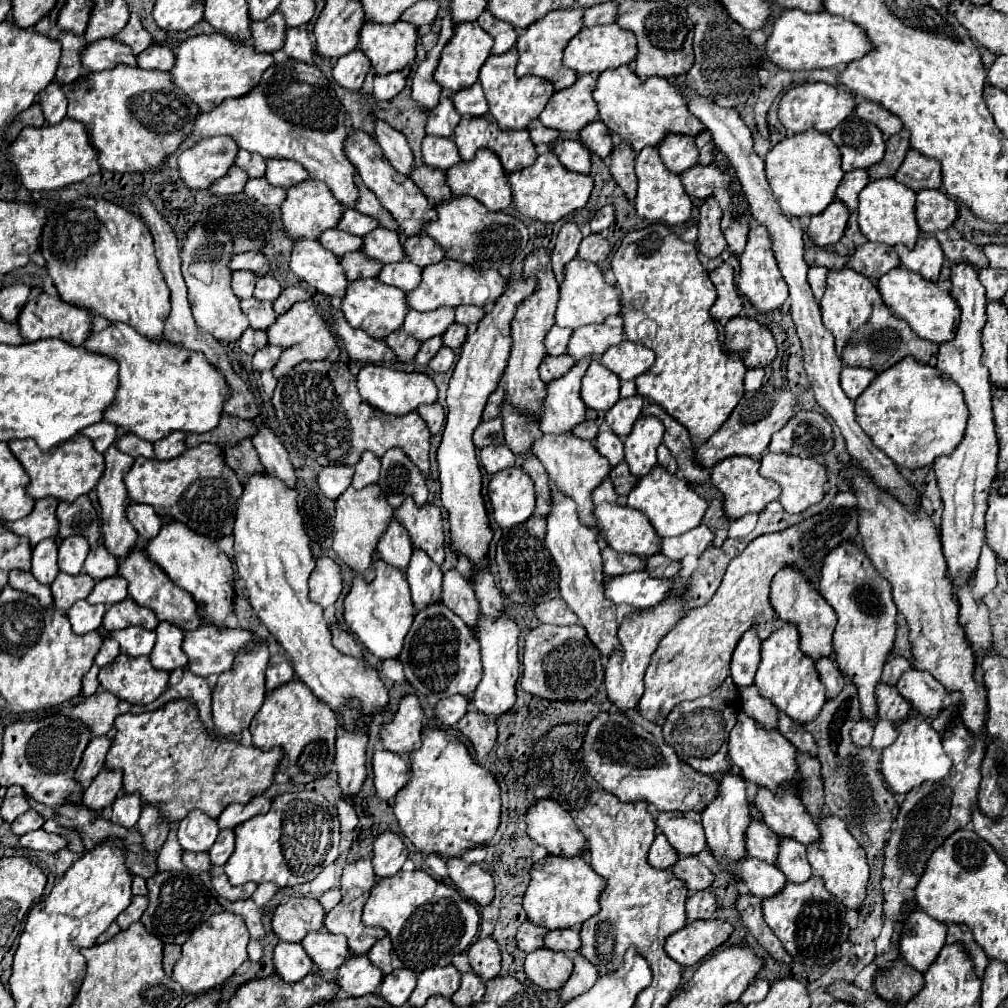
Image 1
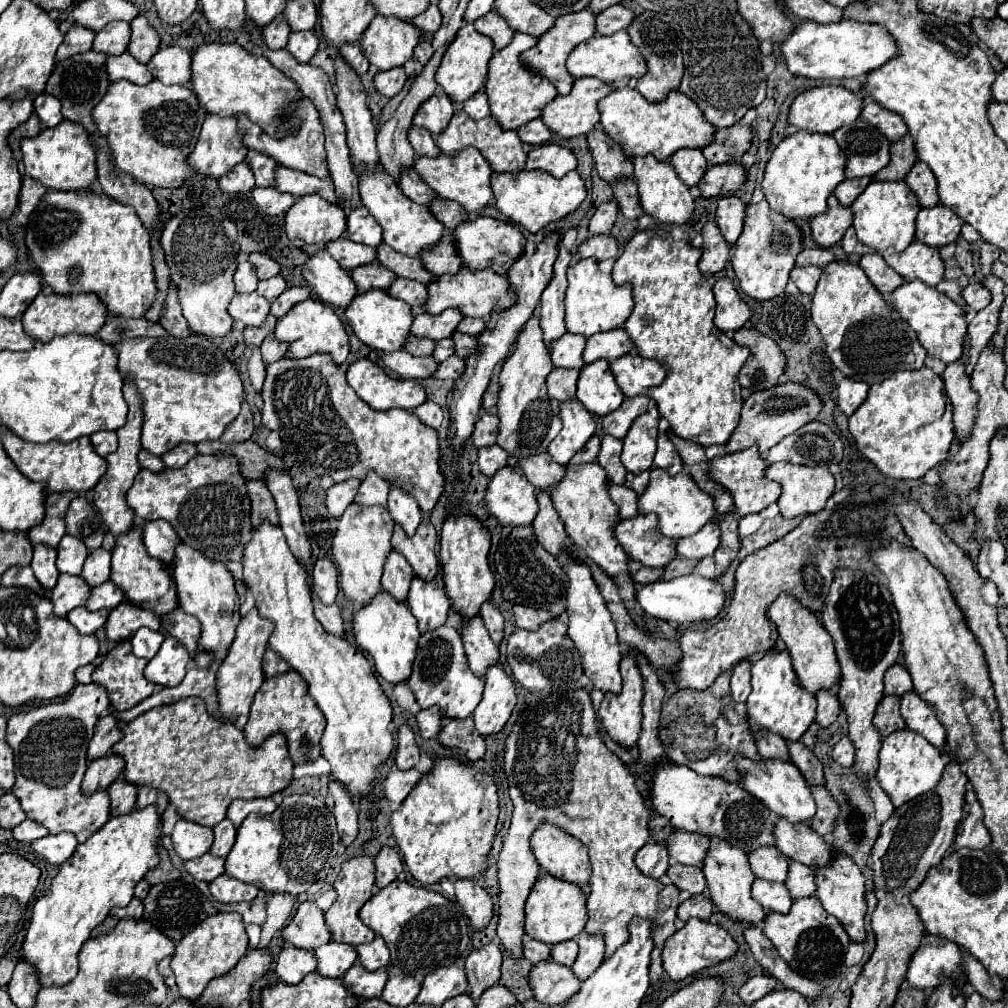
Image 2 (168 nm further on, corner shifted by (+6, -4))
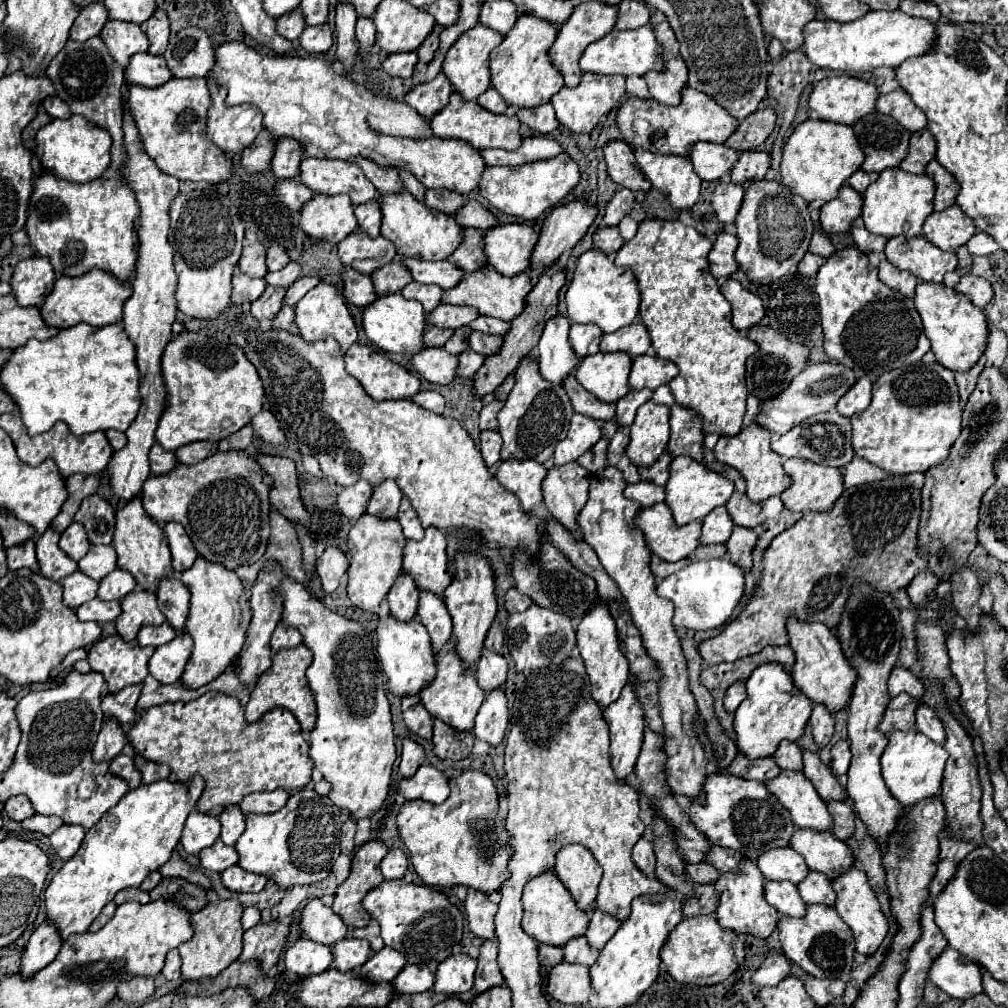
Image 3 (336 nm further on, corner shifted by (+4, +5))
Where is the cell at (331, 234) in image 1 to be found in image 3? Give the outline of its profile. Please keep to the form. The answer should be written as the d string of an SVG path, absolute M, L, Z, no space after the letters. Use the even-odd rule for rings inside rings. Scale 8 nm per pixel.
M361 230L351 232L337 244L337 248L341 262L363 274L371 274L375 268L391 262L397 254L393 242L385 240L383 236L369 238Z

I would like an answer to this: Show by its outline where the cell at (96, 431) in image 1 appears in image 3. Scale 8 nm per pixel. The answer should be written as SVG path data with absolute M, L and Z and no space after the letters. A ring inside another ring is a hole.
M107 430L107 432L105 432L105 436L107 436L109 444L113 446L113 450L121 450L121 448L123 448L123 444L127 442L125 434L123 434L123 432L119 432L119 430Z

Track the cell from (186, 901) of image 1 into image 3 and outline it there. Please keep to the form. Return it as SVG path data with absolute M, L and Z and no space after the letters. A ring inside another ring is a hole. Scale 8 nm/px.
M163 878L151 892L151 900L167 900L189 914L199 912L201 908L207 906L207 890L191 884L183 878Z

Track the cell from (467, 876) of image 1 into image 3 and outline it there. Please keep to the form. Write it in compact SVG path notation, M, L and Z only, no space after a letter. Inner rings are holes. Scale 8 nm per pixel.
M467 888L467 900L465 900L465 910L467 910L467 922L469 930L487 940L495 938L495 926L493 926L493 916L497 912L497 904L489 900L485 892L477 892Z

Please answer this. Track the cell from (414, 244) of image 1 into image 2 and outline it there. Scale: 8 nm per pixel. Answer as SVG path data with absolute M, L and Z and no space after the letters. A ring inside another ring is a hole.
M445 231L441 243L431 251L431 253L423 253L421 261L427 265L427 269L431 269L431 273L435 273L437 277L443 273L455 275L459 273L463 261L455 249L455 237L451 233Z

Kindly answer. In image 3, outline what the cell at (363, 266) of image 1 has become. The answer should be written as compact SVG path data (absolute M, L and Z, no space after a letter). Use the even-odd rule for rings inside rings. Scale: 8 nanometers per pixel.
M397 260L397 262L385 264L385 268L377 268L377 272L373 272L371 280L373 280L377 296L385 296L385 294L399 292L413 278L411 278L409 270Z

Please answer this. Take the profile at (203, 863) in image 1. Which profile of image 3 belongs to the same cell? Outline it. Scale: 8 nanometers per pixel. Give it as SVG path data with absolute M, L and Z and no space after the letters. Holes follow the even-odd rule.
M217 840L215 844L211 844L209 848L199 852L199 860L201 860L203 868L207 868L211 872L223 872L229 866L237 864L239 854L235 852L233 846L225 846L221 840Z

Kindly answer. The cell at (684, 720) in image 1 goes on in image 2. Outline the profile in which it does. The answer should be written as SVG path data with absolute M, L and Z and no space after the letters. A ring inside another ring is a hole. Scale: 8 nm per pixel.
M733 669L721 673L717 681L705 691L679 689L665 697L661 705L659 737L669 761L687 765L699 775L711 775L739 783L741 773L735 765L735 757L747 757L751 761L761 761L761 757L747 725L745 707L741 703L735 703L729 695L731 671ZM703 719L709 719L709 723L705 723Z

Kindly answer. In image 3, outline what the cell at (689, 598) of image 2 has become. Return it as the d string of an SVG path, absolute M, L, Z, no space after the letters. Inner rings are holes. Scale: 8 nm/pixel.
M699 560L667 576L657 584L657 594L675 604L673 626L677 630L711 630L725 624L743 594L743 572L729 560Z

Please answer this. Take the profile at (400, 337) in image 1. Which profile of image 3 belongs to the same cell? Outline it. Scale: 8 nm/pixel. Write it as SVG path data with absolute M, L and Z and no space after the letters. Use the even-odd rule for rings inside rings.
M427 324L425 332L423 332L423 342L425 342L425 346L445 346L445 342L451 338L451 334L453 334L453 330Z

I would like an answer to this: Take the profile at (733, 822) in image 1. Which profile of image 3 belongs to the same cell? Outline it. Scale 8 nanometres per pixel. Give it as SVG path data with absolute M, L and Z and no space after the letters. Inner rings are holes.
M743 858L739 862L737 872L721 874L713 882L713 886L719 892L717 920L723 928L735 930L739 934L753 934L753 936L759 936L759 938L769 938L771 936L779 916L777 916L777 910L773 906L769 906L765 896L763 896L763 880L765 880L765 876L761 876L761 870L757 868L757 864L749 858Z

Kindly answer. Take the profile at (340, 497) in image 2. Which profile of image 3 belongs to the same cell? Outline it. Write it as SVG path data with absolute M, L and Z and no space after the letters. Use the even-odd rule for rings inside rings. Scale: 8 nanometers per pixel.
M357 480L357 484L345 486L337 496L337 508L351 520L357 520L367 506L371 496L371 484L367 480Z

